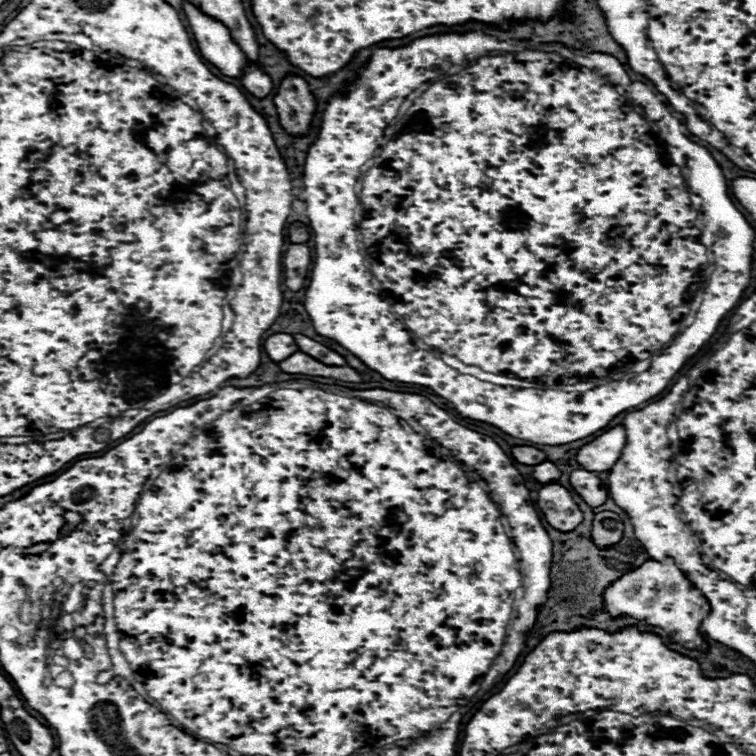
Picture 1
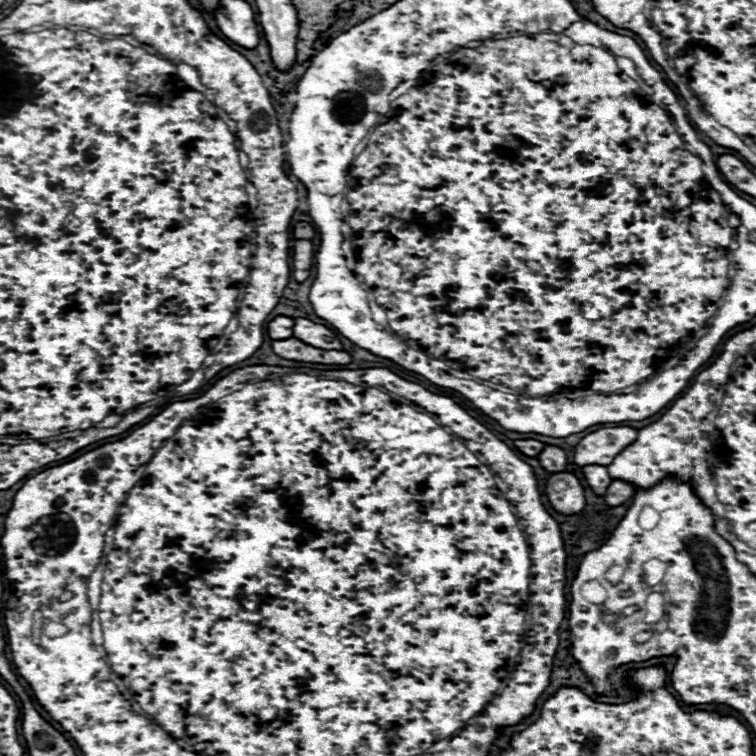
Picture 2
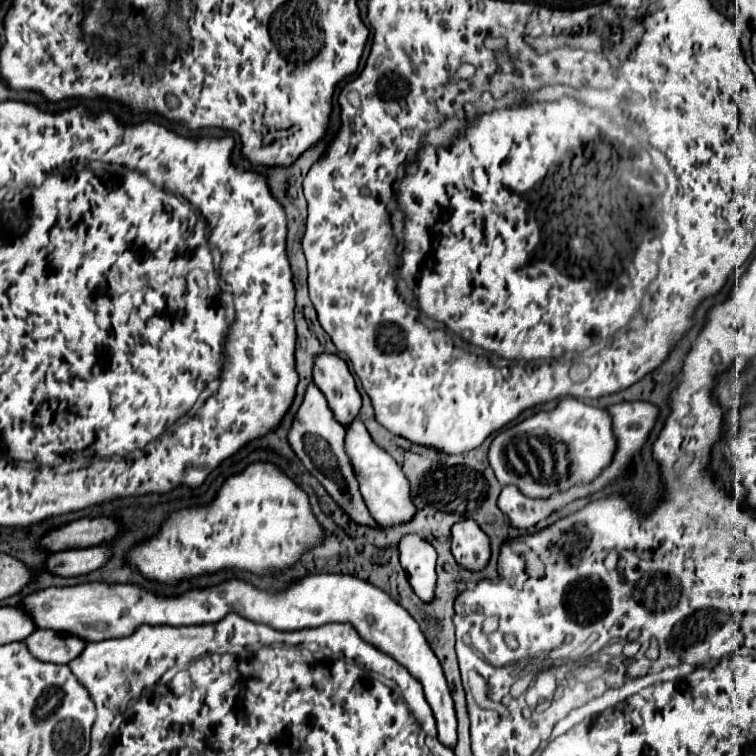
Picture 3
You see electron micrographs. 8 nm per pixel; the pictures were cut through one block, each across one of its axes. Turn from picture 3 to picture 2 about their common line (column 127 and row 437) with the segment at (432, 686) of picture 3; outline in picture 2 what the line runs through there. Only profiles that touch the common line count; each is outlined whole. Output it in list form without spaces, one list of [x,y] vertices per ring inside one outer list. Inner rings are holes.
[[[630,426],[602,428],[584,436],[574,448],[574,462],[578,466],[602,464],[608,466],[626,446],[630,446],[638,436],[638,430]]]

